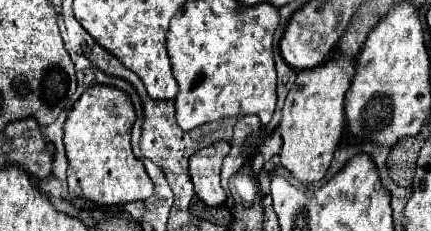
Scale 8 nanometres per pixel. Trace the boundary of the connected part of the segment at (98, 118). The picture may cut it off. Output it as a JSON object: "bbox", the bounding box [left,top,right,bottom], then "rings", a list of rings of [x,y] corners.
{"bbox":[64,84,152,206],"rings":[[[94,84],[72,106],[64,124],[64,146],[68,156],[68,188],[72,198],[86,198],[100,206],[116,206],[152,196],[152,180],[132,154],[130,130],[136,120],[126,92],[114,86]]]}

